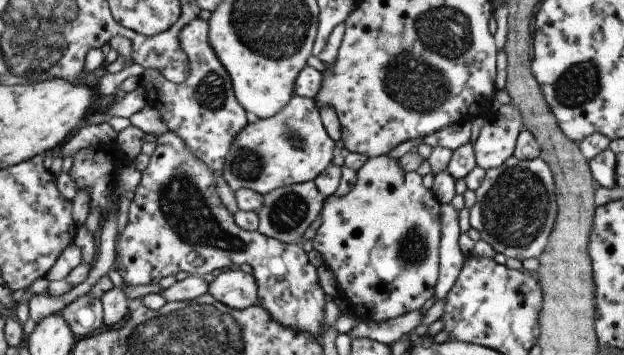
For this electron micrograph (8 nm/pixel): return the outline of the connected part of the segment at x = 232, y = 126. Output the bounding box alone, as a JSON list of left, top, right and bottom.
[139,18,251,172]

